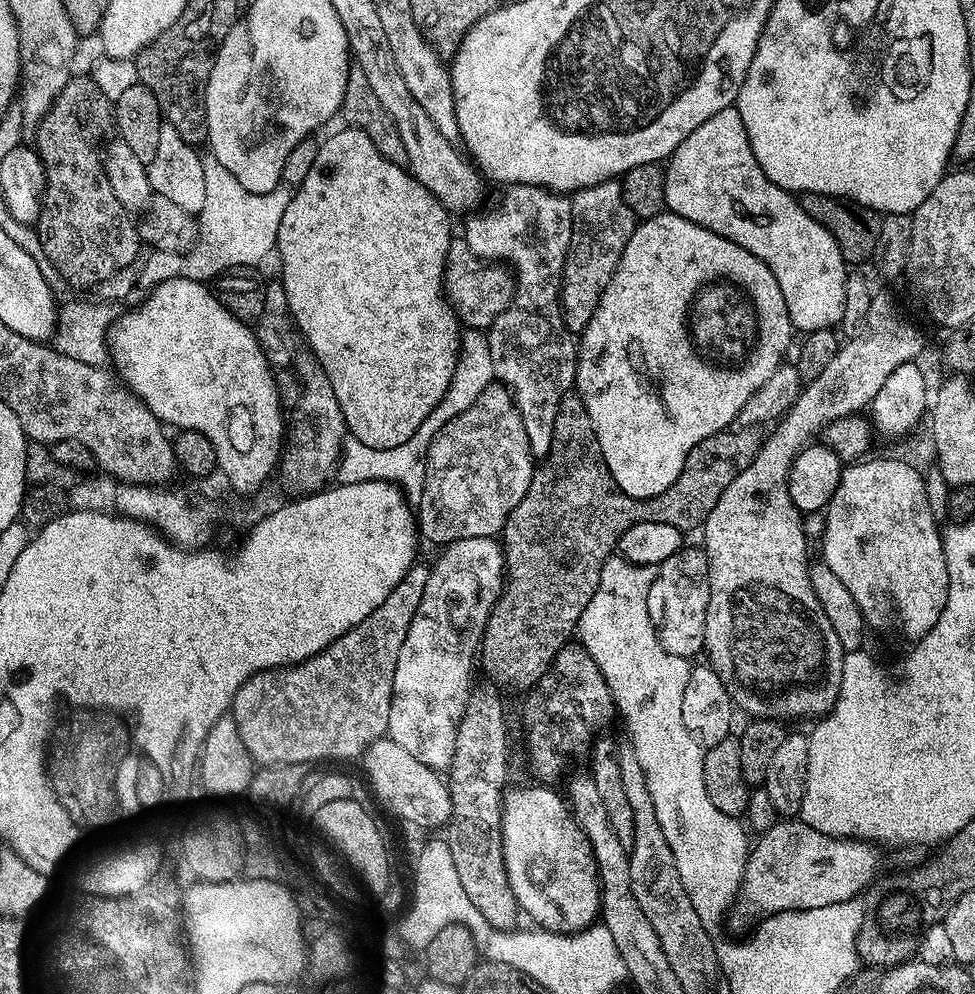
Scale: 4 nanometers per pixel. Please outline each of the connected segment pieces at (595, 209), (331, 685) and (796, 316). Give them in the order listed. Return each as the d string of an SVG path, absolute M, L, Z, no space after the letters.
M619 179L603 180L571 193L568 253L560 272L560 309L569 332L583 332L590 318L594 318L598 298L602 298L610 278L614 278L622 250L626 250L626 242L630 242L630 234L634 234L637 223L637 216L624 204Z
M417 562L413 564L411 570L402 578L402 582L398 582L398 586L394 586L394 590L386 598L386 602L382 602L382 606L378 606L378 610L374 610L369 616L362 618L362 622L358 622L358 626L346 630L346 634L342 634L342 638L338 638L330 646L326 646L326 650L314 654L301 664L290 664L286 668L271 668L265 672L256 672L236 691L232 699L230 714L235 717L238 732L242 734L242 740L246 742L248 753L257 765L306 763L312 766L316 764L315 760L352 760L355 756L357 759L363 757L367 748L387 733L390 722L392 687L394 686L394 666L398 666L398 653L402 651L402 642L406 642L406 630L410 630L410 622L414 622L418 602L422 602L422 594L426 591L428 569L427 563Z
M735 106L718 110L718 114L706 118L698 130L693 130L672 152L666 161L664 173L664 207L722 238L730 238L742 250L750 250L754 258L770 266L770 274L778 278L778 290L786 302L790 322L797 333L807 334L823 328L835 329L843 318L844 281L846 265L838 250L838 242L806 210L799 199L787 188L780 188L758 166L746 126L742 126L742 114Z

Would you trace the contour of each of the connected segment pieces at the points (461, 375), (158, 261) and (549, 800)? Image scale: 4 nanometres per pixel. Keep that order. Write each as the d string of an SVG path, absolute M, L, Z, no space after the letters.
M480 330L465 331L460 338L460 357L454 366L454 378L450 382L442 402L438 402L438 406L434 406L430 418L426 418L426 422L422 422L422 426L418 426L418 430L402 446L371 448L357 440L345 439L340 453L340 463L336 465L335 479L341 484L385 480L388 484L395 484L408 497L409 501L419 501L424 489L424 466L430 442L439 434L442 426L446 426L446 422L450 422L450 418L470 410L470 406L474 406L478 394L482 394L482 390L486 390L486 386L490 386L495 380L494 361L490 358L487 335Z
M203 159L205 205L197 215L196 242L188 252L151 251L138 272L137 285L151 290L172 278L200 283L213 281L231 268L257 267L275 251L278 228L289 205L292 190L281 184L264 195L251 194L217 159Z
M536 786L540 788L515 788L509 787L504 794L504 813L502 814L502 832L504 834L504 861L506 862L506 870L510 878L510 890L514 890L514 898L520 903L520 911L525 917L529 916L533 920L533 925L539 926L541 929L548 929L552 932L581 932L584 928L591 928L597 923L598 917L601 915L600 908L600 875L596 869L596 859L592 853L590 842L586 838L586 834L582 834L582 830L576 824L576 820L572 817L571 811L552 786Z

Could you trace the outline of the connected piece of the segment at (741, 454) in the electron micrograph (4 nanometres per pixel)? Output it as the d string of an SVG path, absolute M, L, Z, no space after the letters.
M569 394L561 398L560 405L558 406L558 414L554 417L554 438L552 439L552 445L550 446L548 455L543 457L541 463L544 465L542 465L541 468L539 465L539 467L533 471L530 490L526 494L526 498L522 498L522 502L518 502L518 506L514 506L510 518L506 518L506 526L502 533L506 583L503 592L500 593L500 600L494 606L494 610L490 614L488 625L484 628L482 647L478 652L479 663L481 665L484 663L483 675L501 690L513 688L514 691L521 692L521 694L531 692L534 685L548 673L548 668L554 662L556 655L561 652L565 644L573 639L574 633L579 629L582 610L586 610L586 602L590 602L590 598L594 598L594 590L598 590L602 566L617 551L622 534L626 534L626 530L630 530L630 526L638 526L638 522L648 522L648 516L652 516L652 522L666 522L666 526L674 526L681 530L689 530L688 528L699 529L701 525L703 525L704 520L710 516L714 510L712 500L720 500L722 494L734 483L738 475L736 473L736 464L740 464L740 474L743 474L747 468L751 468L753 458L760 452L760 445L762 443L762 436L760 437L760 434L761 433L756 430L744 430L741 432L736 430L725 430L723 432L714 433L710 438L698 442L694 446L694 450L690 450L690 454L682 466L682 474L678 474L678 478L666 491L660 496L655 496L649 500L635 500L634 498L630 498L630 494L626 494L618 486L618 482L614 482L614 478L610 474L610 470L604 461L602 446L598 446L598 438L594 434L594 426L586 414L586 406L580 401L579 396Z

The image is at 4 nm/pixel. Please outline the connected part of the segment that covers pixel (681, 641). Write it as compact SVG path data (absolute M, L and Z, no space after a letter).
M685 546L670 554L656 568L656 577L648 595L648 613L656 627L660 645L670 654L695 658L704 652L706 610L712 603L712 578L706 554L699 548Z

